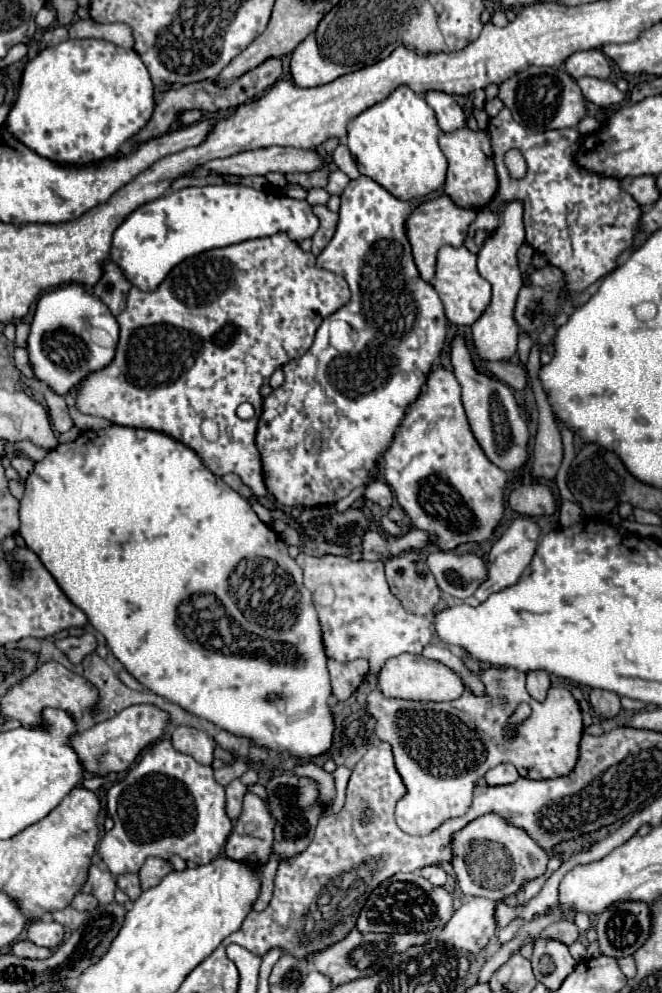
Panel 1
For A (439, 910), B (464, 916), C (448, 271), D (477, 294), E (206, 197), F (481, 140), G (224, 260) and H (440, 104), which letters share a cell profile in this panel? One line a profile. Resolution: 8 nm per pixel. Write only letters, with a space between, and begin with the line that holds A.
A
B
C D
E
F
G
H

